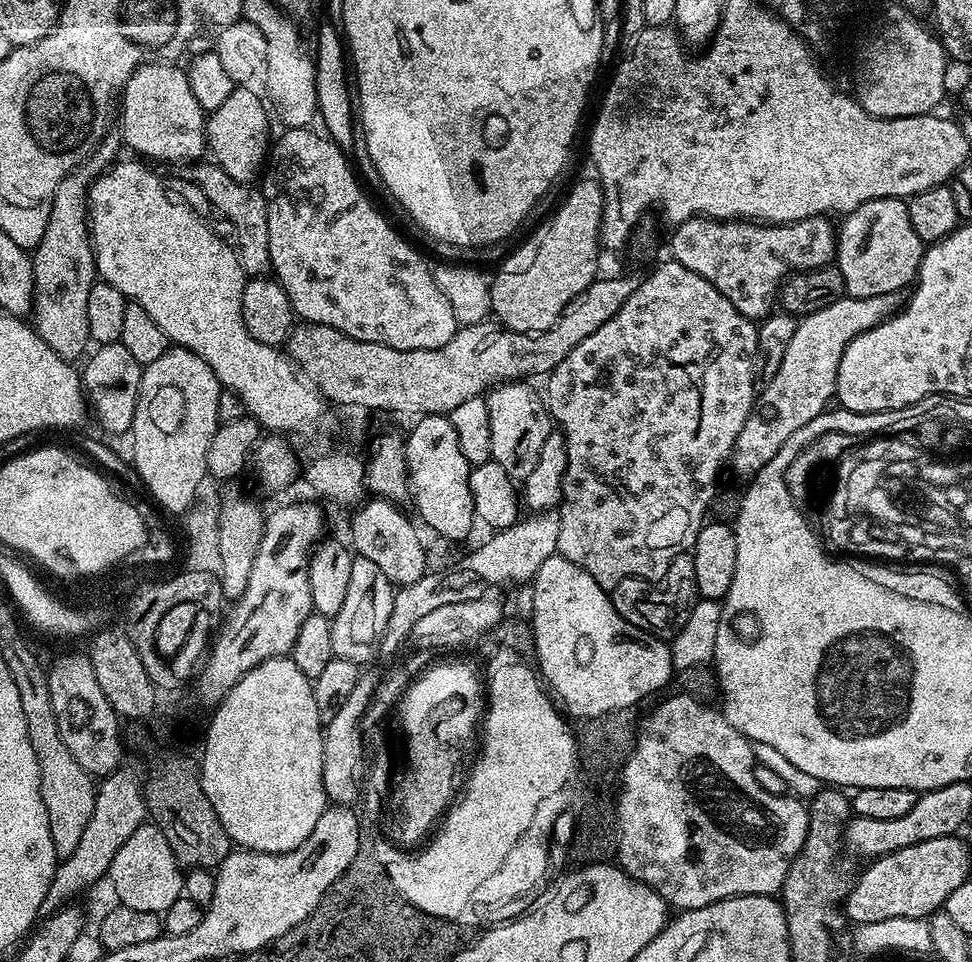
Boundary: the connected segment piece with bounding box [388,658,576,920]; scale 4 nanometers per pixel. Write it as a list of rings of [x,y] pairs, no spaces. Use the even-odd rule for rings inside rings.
[[[516,658],[508,659],[512,660],[498,661],[486,675],[487,709],[482,720],[484,745],[480,748],[480,757],[468,781],[465,784],[463,781],[458,799],[444,813],[438,827],[419,851],[415,854],[406,851],[402,856],[396,856],[396,860],[388,860],[388,876],[396,879],[396,885],[411,900],[440,920],[448,920],[453,914],[462,911],[462,905],[468,900],[472,888],[476,888],[476,884],[480,884],[480,880],[492,872],[492,867],[500,861],[500,855],[508,848],[508,844],[512,844],[516,832],[520,832],[522,825],[528,824],[528,816],[536,800],[540,800],[540,796],[548,796],[552,788],[562,786],[572,766],[572,754],[576,751],[573,729],[570,724],[568,728],[569,721],[546,691],[541,677],[524,665],[527,663]]]

